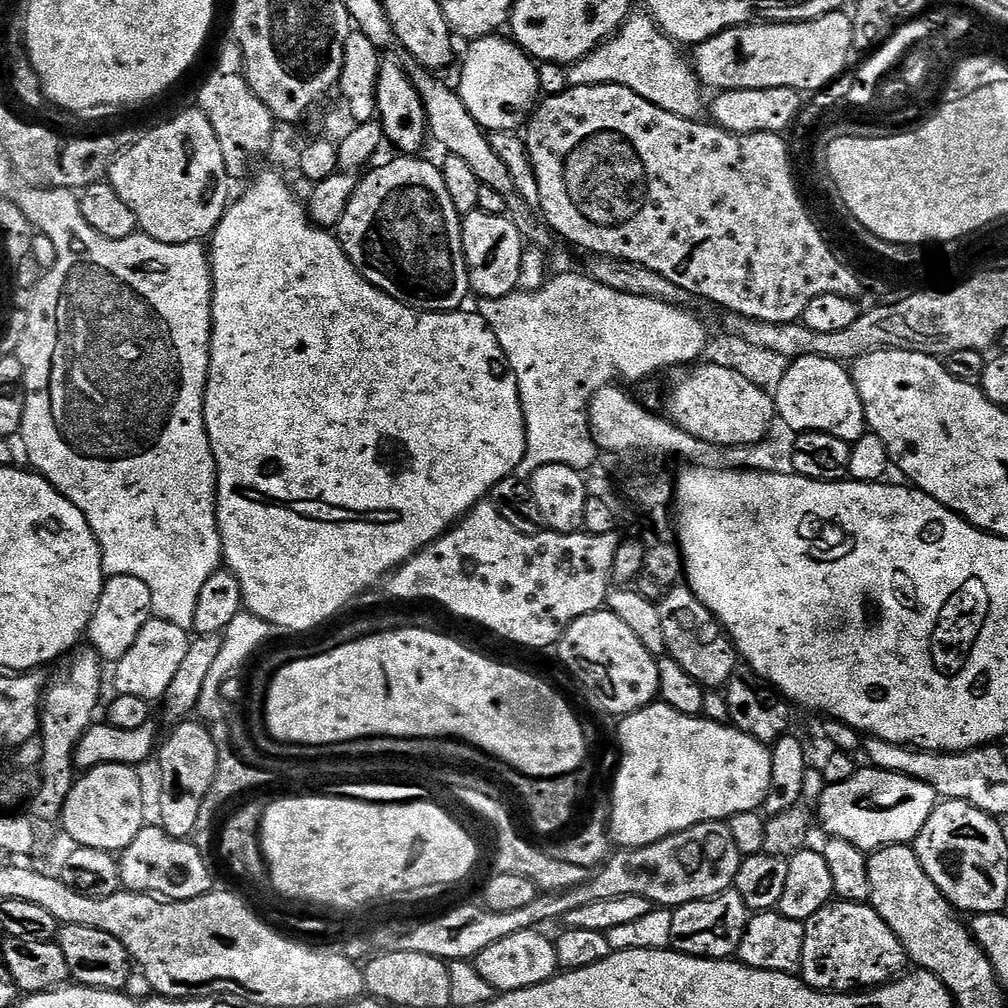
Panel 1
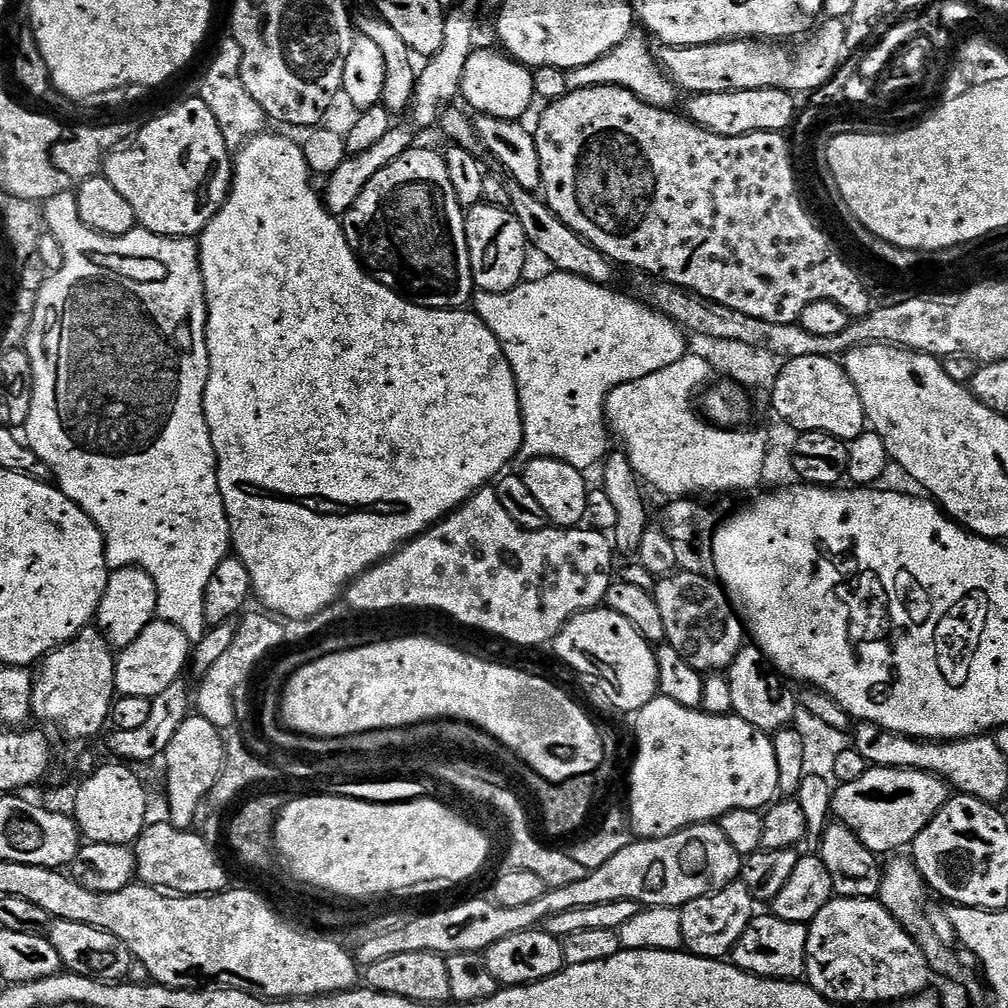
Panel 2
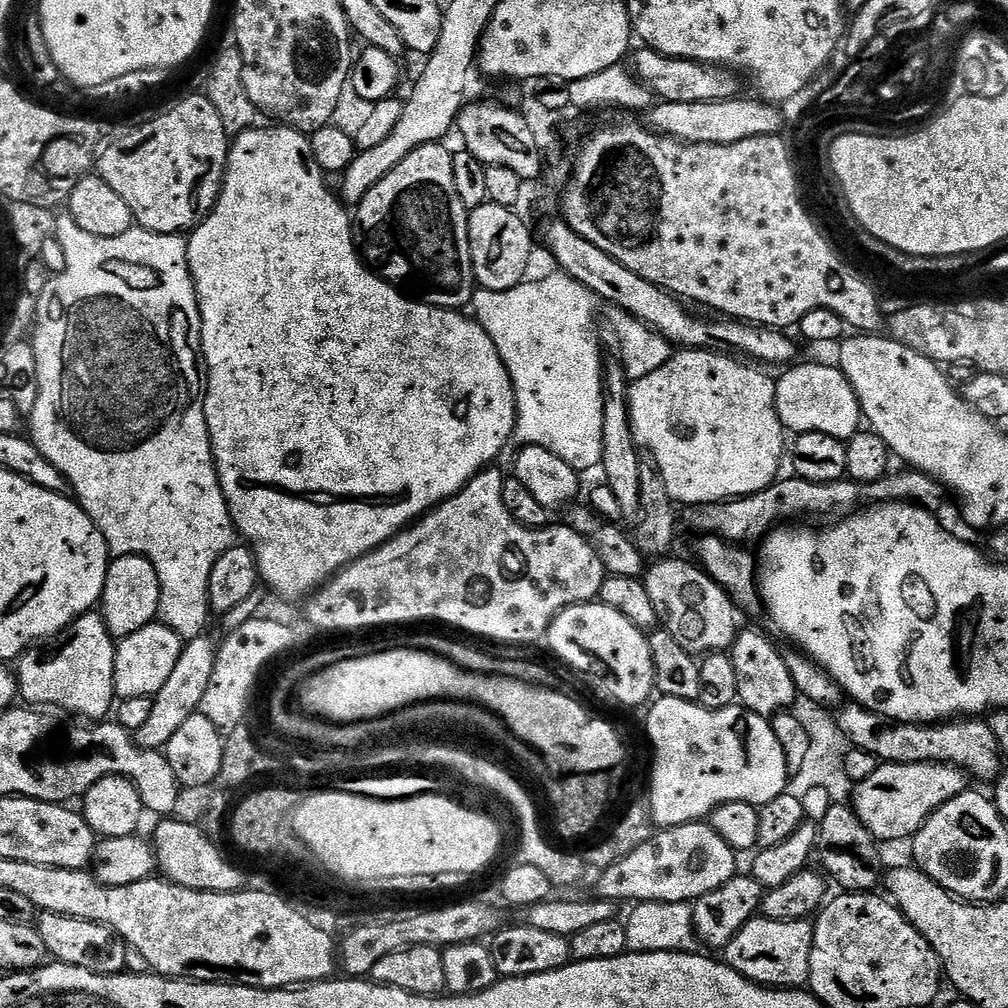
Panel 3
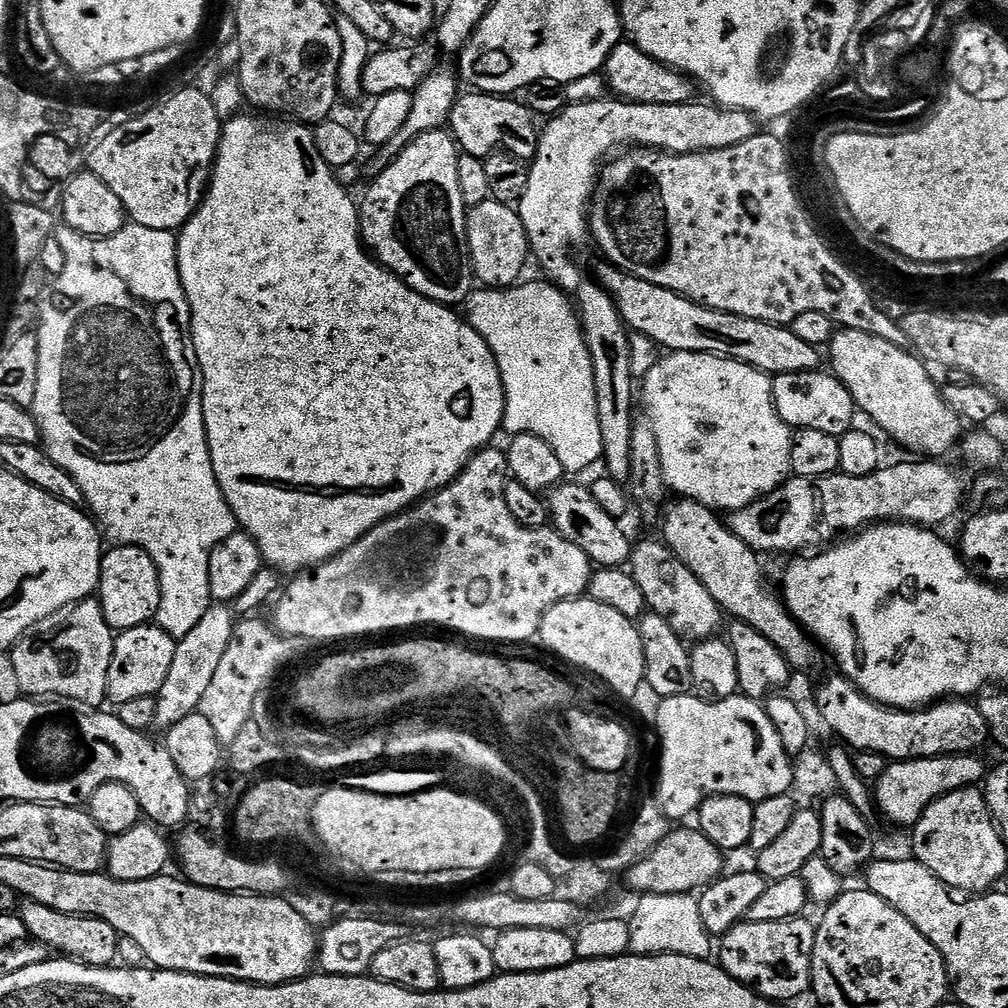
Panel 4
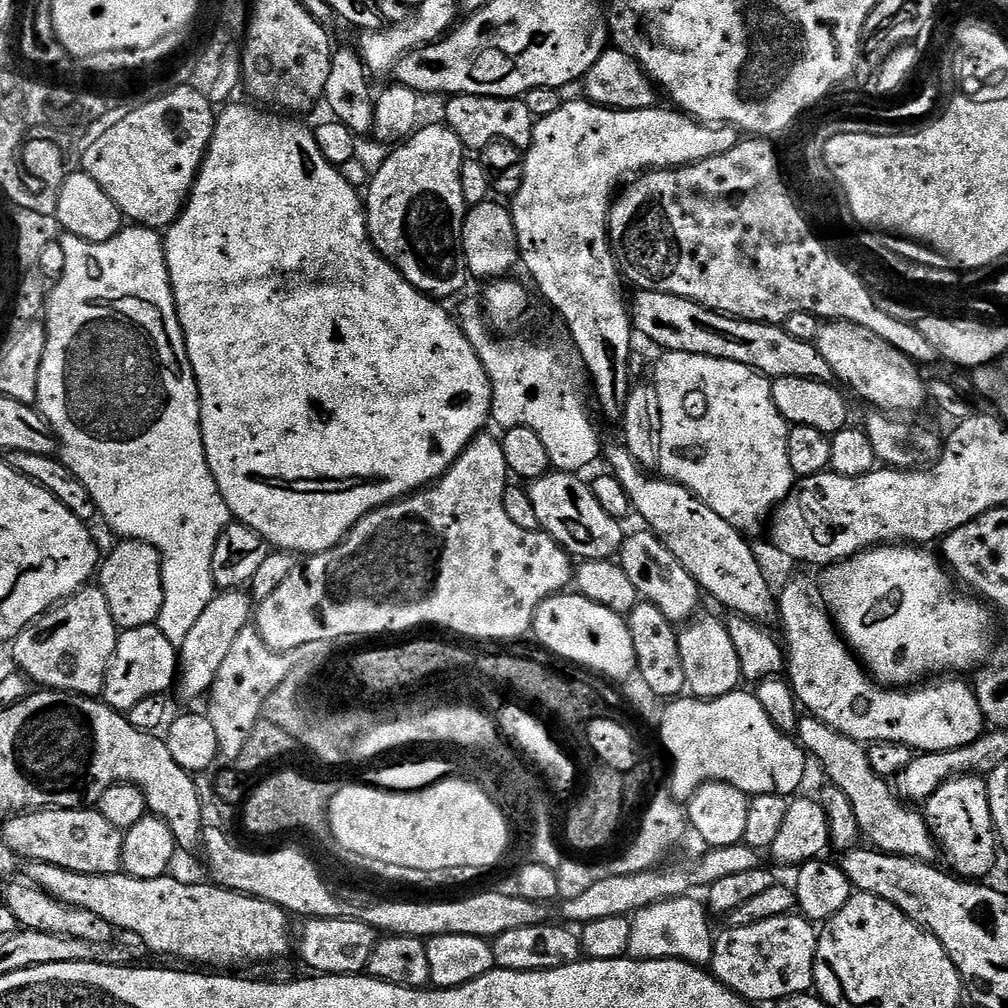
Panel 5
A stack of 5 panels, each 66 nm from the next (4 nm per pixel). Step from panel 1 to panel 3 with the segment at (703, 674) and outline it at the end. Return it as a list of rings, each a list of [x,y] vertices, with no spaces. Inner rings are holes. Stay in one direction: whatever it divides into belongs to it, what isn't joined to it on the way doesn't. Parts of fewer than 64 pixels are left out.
[[[675,558],[657,559],[647,565],[642,577],[646,594],[654,602],[657,621],[663,631],[674,634],[674,639],[681,644],[682,650],[697,658],[724,654],[732,647],[738,634],[745,631],[746,614],[724,589],[705,575],[703,569],[695,563],[687,564]]]

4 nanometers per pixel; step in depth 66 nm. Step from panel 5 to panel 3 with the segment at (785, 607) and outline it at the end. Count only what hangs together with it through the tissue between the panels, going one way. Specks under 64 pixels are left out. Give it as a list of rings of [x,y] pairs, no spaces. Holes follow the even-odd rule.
[[[848,702],[840,710],[838,721],[849,745],[866,750],[866,754],[874,754],[885,764],[952,764],[973,781],[988,782],[995,781],[1002,771],[1000,747],[987,719],[956,718],[939,724],[897,724],[861,704]]]

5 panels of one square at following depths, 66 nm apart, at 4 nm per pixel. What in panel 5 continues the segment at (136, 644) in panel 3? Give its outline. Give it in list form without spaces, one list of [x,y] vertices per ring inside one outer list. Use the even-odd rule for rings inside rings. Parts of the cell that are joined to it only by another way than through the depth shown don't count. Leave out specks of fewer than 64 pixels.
[[[155,624],[126,628],[116,637],[116,649],[108,664],[108,673],[104,676],[102,700],[115,712],[126,714],[137,702],[142,702],[142,698],[164,696],[167,688],[171,684],[173,687],[177,680],[177,645],[172,644]]]

